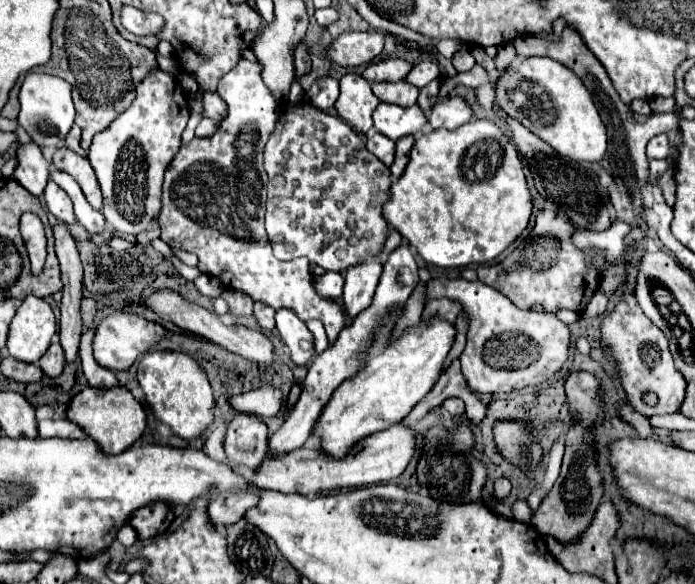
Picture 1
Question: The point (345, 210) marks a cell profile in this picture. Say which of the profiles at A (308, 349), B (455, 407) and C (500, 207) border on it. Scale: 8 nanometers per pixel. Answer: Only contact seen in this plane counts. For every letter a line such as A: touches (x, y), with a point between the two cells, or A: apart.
A: apart
B: apart
C: touches (384, 204)

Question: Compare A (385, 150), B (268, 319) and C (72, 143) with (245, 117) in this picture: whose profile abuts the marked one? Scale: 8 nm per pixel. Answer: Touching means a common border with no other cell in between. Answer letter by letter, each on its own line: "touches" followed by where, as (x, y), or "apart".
A: apart
B: touches (266, 304)
C: apart

